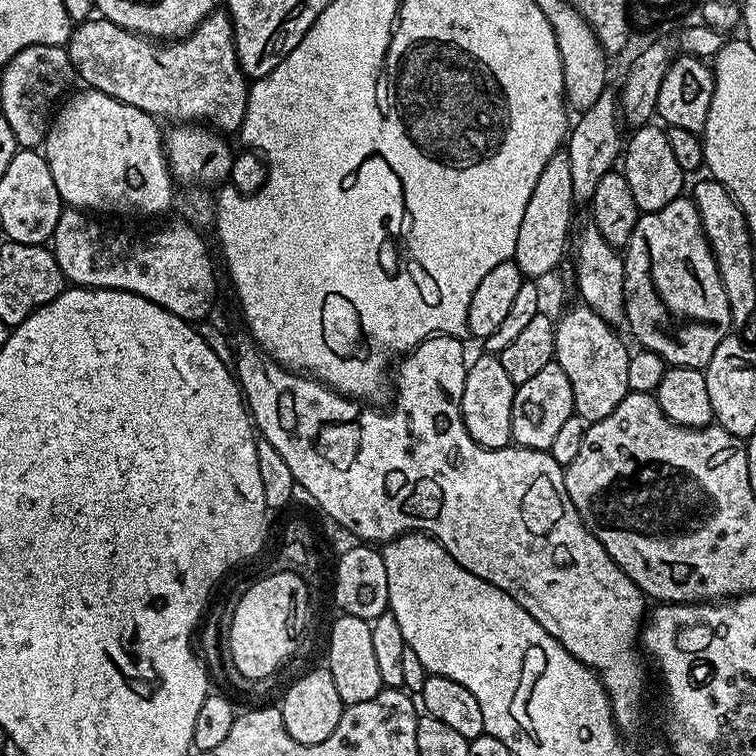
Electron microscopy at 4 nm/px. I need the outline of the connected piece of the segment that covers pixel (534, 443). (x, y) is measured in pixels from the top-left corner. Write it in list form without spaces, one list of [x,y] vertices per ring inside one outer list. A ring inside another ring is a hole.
[[[555,362],[542,366],[534,378],[516,385],[514,406],[512,407],[512,438],[519,447],[533,448],[539,452],[547,452],[552,447],[554,437],[559,433],[560,427],[574,414],[574,394],[570,390],[570,378],[566,378],[566,370]]]

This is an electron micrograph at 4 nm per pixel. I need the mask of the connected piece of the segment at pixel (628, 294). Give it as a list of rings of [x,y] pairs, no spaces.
[[[687,195],[677,196],[674,202],[657,212],[646,212],[636,221],[626,247],[624,258],[624,315],[627,327],[632,327],[637,345],[664,359],[668,366],[699,368],[708,365],[722,342],[733,331],[730,302],[716,265],[712,248],[702,230],[702,218]]]

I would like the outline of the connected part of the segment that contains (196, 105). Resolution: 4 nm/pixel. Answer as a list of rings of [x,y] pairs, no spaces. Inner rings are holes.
[[[227,11],[212,12],[197,26],[195,32],[168,43],[141,36],[139,32],[131,32],[129,28],[123,28],[103,18],[89,18],[73,27],[66,47],[75,75],[79,79],[81,76],[91,91],[106,94],[154,117],[165,116],[166,119],[172,120],[168,122],[180,124],[199,122],[221,134],[239,133],[246,118],[250,80],[240,68],[232,17]]]

